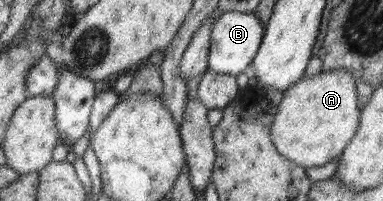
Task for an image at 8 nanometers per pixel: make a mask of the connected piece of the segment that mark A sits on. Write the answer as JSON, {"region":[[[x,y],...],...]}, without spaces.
{"region":[[[339,68],[331,71],[320,71],[311,77],[305,76],[283,92],[281,103],[276,106],[271,139],[276,150],[289,161],[295,162],[304,169],[322,166],[339,157],[359,127],[361,108],[359,107],[355,78],[350,71]]]}

